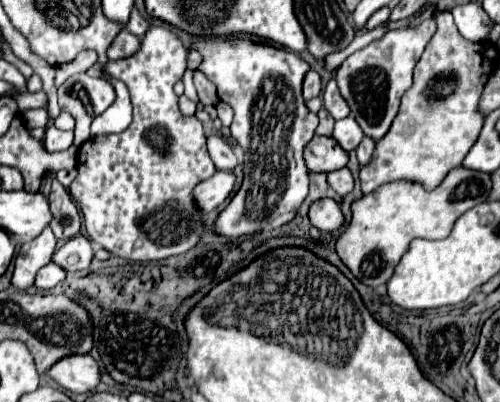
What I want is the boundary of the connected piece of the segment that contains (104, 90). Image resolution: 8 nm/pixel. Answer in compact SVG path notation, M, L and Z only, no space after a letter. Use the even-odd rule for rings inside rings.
M72 75L58 87L58 105L76 119L74 145L80 147L90 137L92 117L104 113L116 99L114 87L104 79Z

